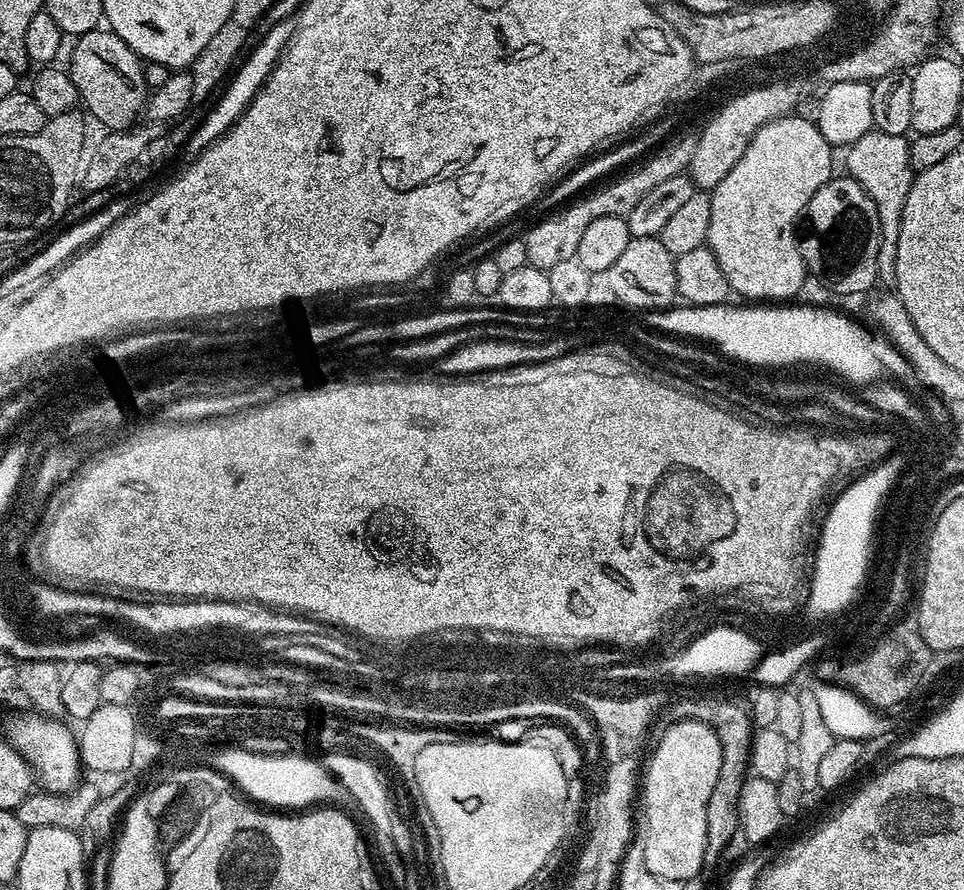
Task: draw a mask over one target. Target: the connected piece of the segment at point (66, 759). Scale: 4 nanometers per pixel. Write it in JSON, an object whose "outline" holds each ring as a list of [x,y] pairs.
{"outline":[[[24,710],[12,724],[10,743],[32,767],[39,787],[48,794],[67,794],[76,787],[81,779],[82,765],[77,737],[71,732],[65,721],[53,718],[48,714],[41,714],[31,710]]]}

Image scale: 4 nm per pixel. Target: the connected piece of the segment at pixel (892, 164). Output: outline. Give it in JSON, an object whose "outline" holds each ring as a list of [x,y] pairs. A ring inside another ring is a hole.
{"outline":[[[875,130],[862,134],[862,138],[858,138],[858,142],[849,144],[846,149],[848,155],[847,175],[858,182],[858,186],[862,186],[862,190],[866,190],[866,194],[870,198],[870,202],[874,202],[874,210],[878,214],[878,226],[880,227],[880,245],[878,246],[878,266],[876,267],[876,279],[882,285],[885,284],[885,289],[892,290],[896,287],[896,255],[898,254],[898,230],[902,226],[902,206],[906,206],[906,194],[910,194],[910,186],[914,179],[914,169],[910,162],[910,140],[908,136],[899,136],[898,134],[886,134],[885,132],[877,132]]]}

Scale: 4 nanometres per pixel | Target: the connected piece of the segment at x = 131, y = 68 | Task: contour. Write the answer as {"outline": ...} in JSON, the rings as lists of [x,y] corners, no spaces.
{"outline":[[[104,26],[75,37],[73,44],[76,45],[66,63],[66,71],[78,90],[83,111],[89,117],[92,115],[104,130],[123,132],[131,129],[140,120],[150,95],[150,83],[144,77],[145,61],[134,54],[118,34]]]}

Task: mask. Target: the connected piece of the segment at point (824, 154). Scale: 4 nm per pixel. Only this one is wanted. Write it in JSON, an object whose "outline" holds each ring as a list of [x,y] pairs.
{"outline":[[[789,114],[780,116],[777,120],[771,120],[770,123],[764,124],[756,133],[750,142],[750,146],[746,146],[746,154],[742,154],[742,158],[738,158],[738,162],[734,162],[734,170],[730,170],[730,174],[726,174],[726,178],[722,178],[722,182],[718,182],[718,186],[711,189],[710,195],[710,230],[708,231],[707,247],[712,249],[714,258],[718,258],[718,266],[722,266],[722,274],[726,274],[726,282],[729,289],[733,293],[736,292],[740,296],[745,296],[748,302],[788,302],[796,296],[804,288],[804,276],[806,277],[806,269],[804,266],[804,255],[800,253],[800,244],[798,236],[796,240],[796,219],[805,215],[810,198],[814,198],[814,194],[820,187],[833,179],[832,172],[832,155],[834,149],[831,144],[826,142],[826,138],[822,138],[822,134],[818,130],[818,126],[808,117],[796,116],[797,114]]]}

